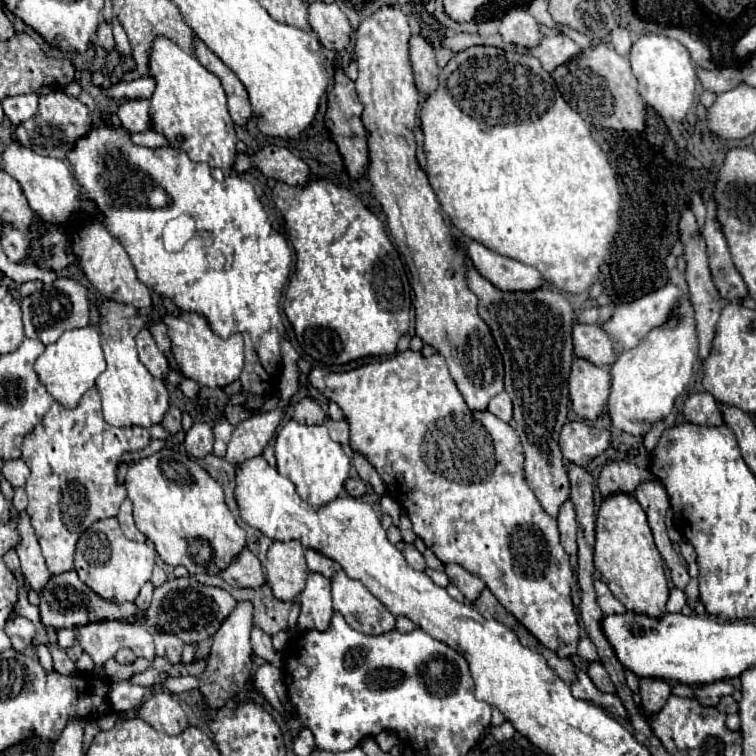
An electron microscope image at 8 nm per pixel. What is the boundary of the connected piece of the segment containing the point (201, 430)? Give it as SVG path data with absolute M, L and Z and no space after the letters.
M196 422L186 432L184 446L186 446L188 454L198 458L198 460L202 460L206 454L212 452L212 444L214 444L214 434L212 434L212 428L206 422Z

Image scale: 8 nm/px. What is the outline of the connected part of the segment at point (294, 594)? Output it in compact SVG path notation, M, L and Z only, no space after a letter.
M272 542L264 560L266 582L282 602L294 602L306 586L308 568L300 542Z

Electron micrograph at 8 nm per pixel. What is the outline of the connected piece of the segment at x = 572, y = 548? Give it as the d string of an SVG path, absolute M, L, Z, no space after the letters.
M570 498L560 506L558 530L560 530L562 548L568 554L576 554L576 514L574 514L574 504L570 502Z

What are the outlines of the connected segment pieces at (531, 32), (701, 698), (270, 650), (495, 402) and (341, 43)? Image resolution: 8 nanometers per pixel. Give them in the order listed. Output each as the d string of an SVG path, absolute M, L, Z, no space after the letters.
M514 8L510 12L506 12L506 16L500 22L500 36L504 42L514 44L514 46L524 46L524 48L532 48L536 46L536 42L542 38L540 26L536 24L536 20L522 8Z
M716 680L712 684L706 684L706 686L700 686L694 690L694 700L698 700L702 706L716 706L720 702L722 696L728 696L732 694L734 688L730 682L726 680Z
M254 626L254 630L252 630L252 650L254 650L256 656L264 658L266 662L274 664L276 668L282 668L282 666L284 666L282 654L276 652L274 646L272 646L272 638L270 638L268 634L264 634L264 632L262 632L260 628L256 628L256 626Z
M506 392L496 394L496 396L490 400L488 410L490 410L494 416L498 416L500 420L510 422L510 420L512 420L512 402L510 402L510 396L508 396Z
M314 2L312 6L308 6L308 14L310 26L324 48L338 52L350 44L352 26L336 4Z

